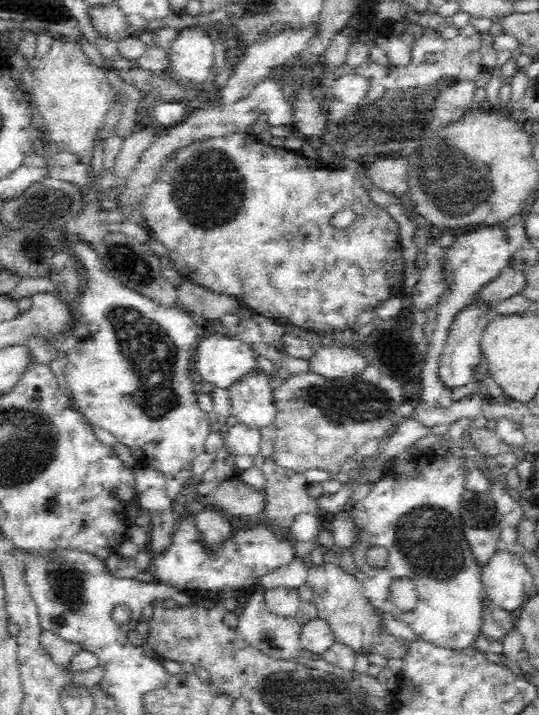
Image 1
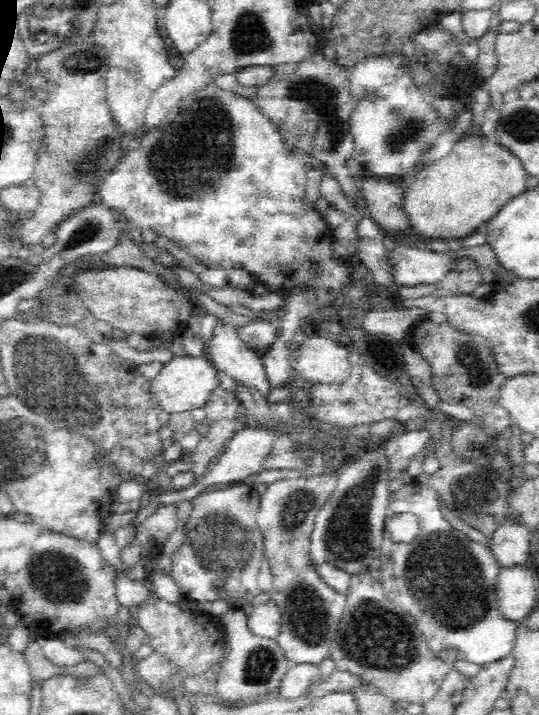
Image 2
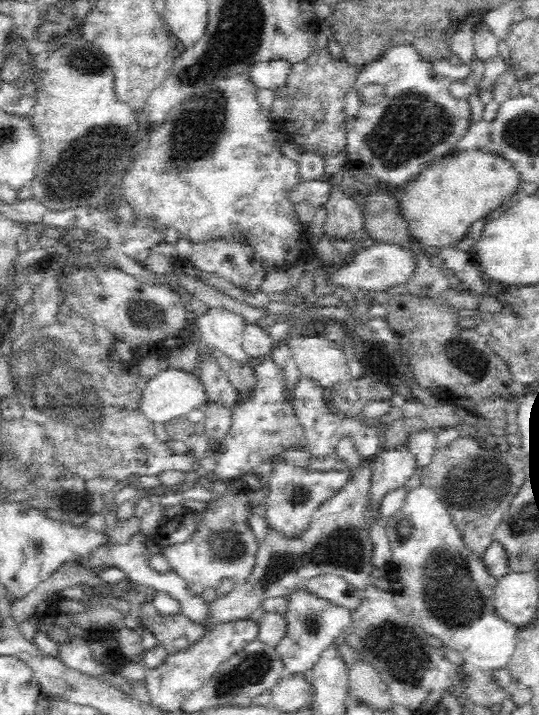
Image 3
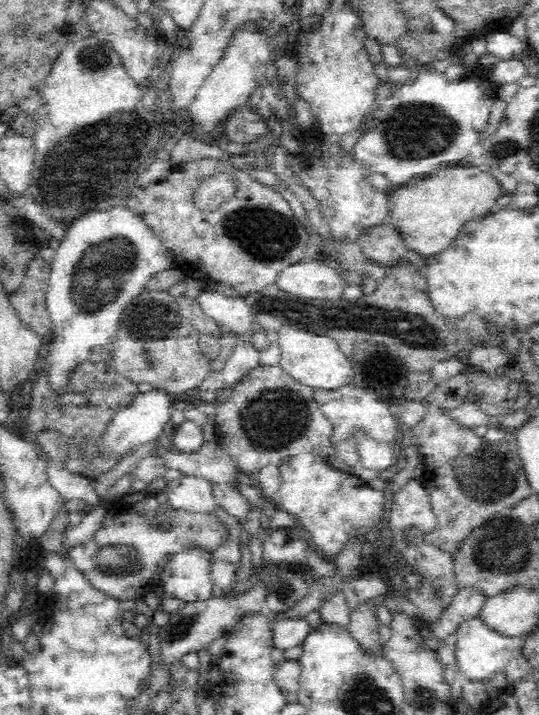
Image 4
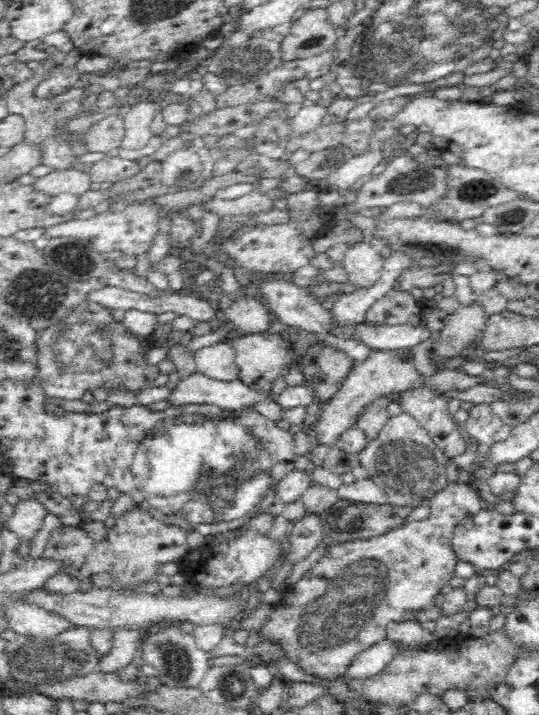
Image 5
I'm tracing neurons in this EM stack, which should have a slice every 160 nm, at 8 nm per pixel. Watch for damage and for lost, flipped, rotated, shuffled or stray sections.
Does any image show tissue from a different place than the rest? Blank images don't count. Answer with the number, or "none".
5

